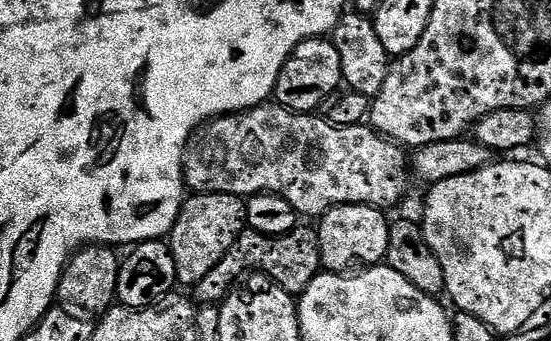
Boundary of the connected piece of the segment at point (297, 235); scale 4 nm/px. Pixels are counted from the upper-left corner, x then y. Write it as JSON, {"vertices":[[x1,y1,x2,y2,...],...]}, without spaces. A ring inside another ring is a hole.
{"vertices":[[298,226,282,236,265,236,261,232,249,230,234,242,229,253,215,266,215,270,211,270,211,274,207,274,207,278,195,286,196,299,201,299,205,304,220,305,238,281,252,272,272,276,283,290,290,294,300,294,321,271,321,251,316,231,312,227]]}

